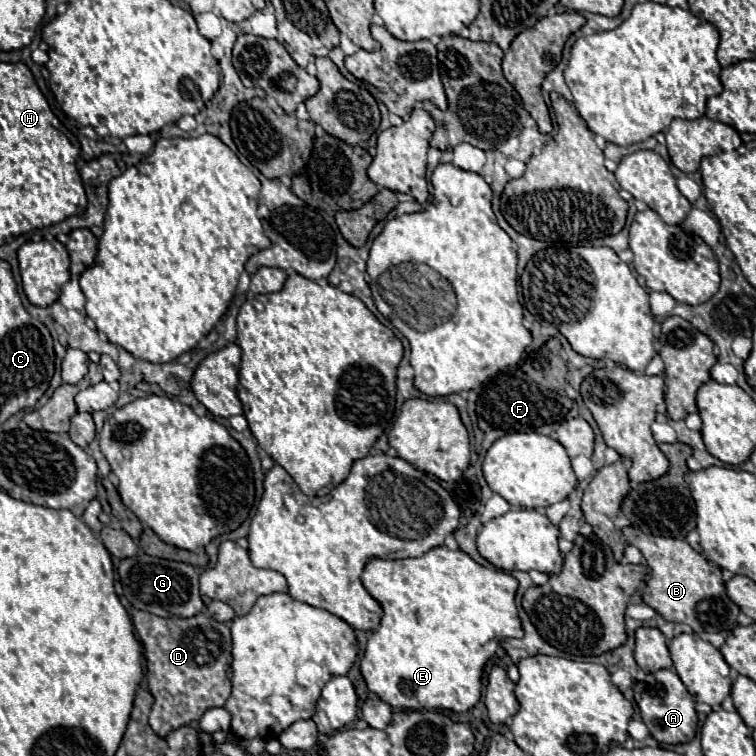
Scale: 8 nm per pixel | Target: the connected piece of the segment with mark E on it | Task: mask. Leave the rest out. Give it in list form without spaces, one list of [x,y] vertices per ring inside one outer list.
[[[435,547],[435,549],[431,549],[429,553],[425,553],[423,557],[417,557],[417,559],[371,559],[365,565],[361,581],[363,581],[365,589],[383,607],[381,627],[379,627],[377,633],[373,633],[369,637],[367,649],[365,649],[363,659],[361,659],[361,675],[365,677],[365,683],[367,683],[369,691],[377,693],[379,699],[389,703],[391,707],[397,707],[397,709],[415,709],[415,711],[449,709],[449,711],[455,711],[455,713],[465,713],[465,711],[473,709],[479,703],[479,699],[481,699],[481,677],[483,677],[483,669],[485,669],[487,661],[495,655],[495,651],[501,645],[501,641],[505,641],[509,637],[523,637],[521,619],[519,619],[519,613],[517,613],[517,607],[515,607],[515,593],[517,593],[519,581],[511,573],[497,571],[493,567],[483,567],[483,565],[475,563],[463,551],[451,551],[447,547]]]

